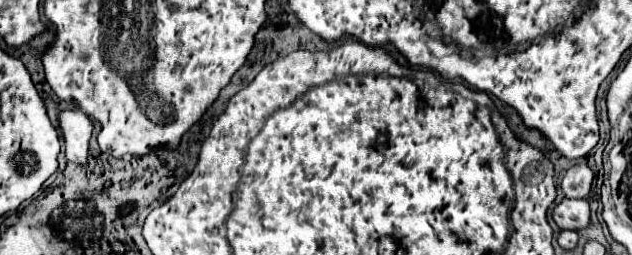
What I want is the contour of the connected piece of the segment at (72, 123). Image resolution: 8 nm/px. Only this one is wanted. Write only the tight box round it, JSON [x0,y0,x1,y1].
[58,109,94,165]

